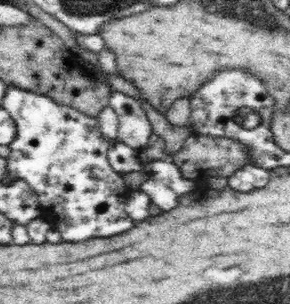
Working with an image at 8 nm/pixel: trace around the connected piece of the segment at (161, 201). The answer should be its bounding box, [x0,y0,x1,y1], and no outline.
[140,159,194,211]

